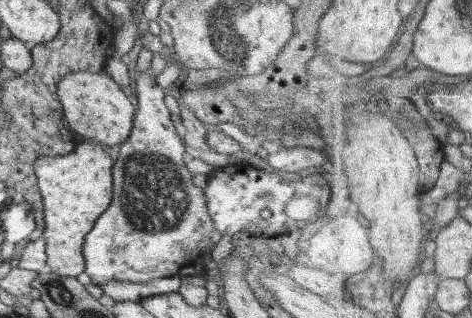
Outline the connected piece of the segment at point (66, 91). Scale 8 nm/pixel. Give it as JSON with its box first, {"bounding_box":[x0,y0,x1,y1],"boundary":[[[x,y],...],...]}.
{"bounding_box":[56,72,136,146],"boundary":[[[71,72],[62,76],[56,86],[67,123],[86,140],[113,146],[123,143],[129,137],[136,114],[135,102],[132,97],[125,95],[106,72]]]}

